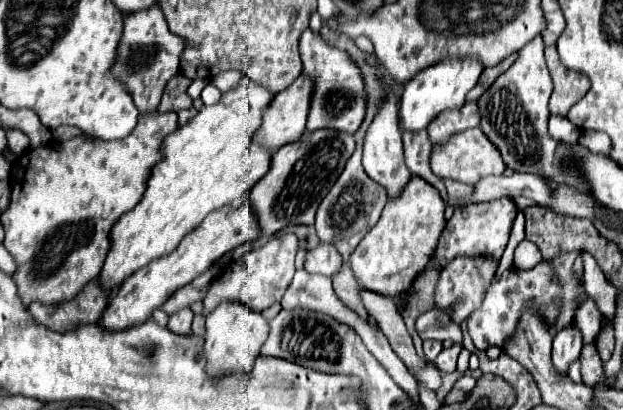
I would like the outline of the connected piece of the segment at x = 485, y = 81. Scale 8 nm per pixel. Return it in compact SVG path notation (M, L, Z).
M512 53L510 57L506 57L504 61L500 61L498 65L494 65L494 67L486 67L484 71L482 71L482 75L480 75L480 79L478 79L478 83L476 83L476 87L466 95L466 99L468 101L476 101L496 79L498 79L498 75L502 75L512 63L514 63L514 59L518 57L518 53Z

